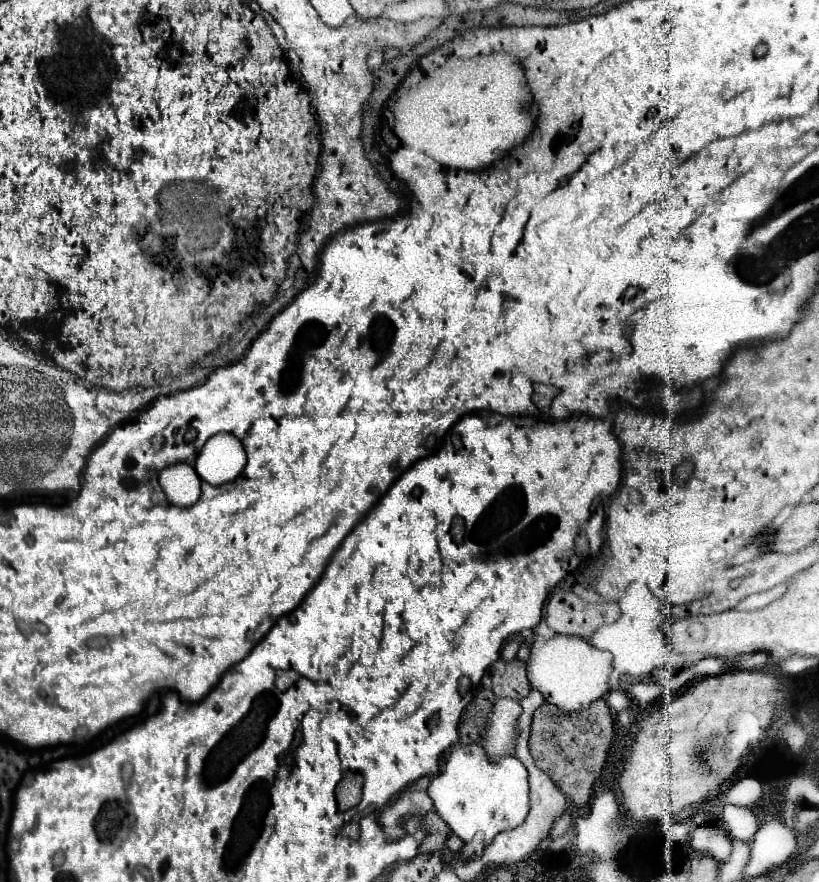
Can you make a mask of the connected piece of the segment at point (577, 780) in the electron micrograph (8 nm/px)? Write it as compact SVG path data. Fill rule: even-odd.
M604 699L584 711L564 713L558 707L544 703L532 719L530 751L536 765L552 775L556 787L568 795L576 805L586 805L592 793L592 783L600 775L606 751L612 739L612 715Z

